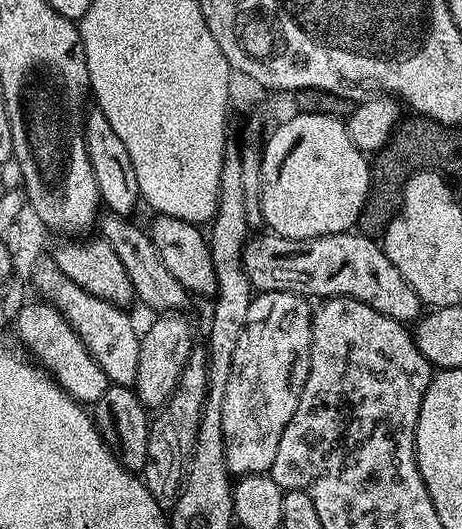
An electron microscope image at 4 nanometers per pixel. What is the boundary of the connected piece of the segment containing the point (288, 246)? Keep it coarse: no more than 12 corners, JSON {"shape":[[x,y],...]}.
{"shape":[[253,235],[257,293],[349,296],[399,320],[420,296],[373,237]]}

